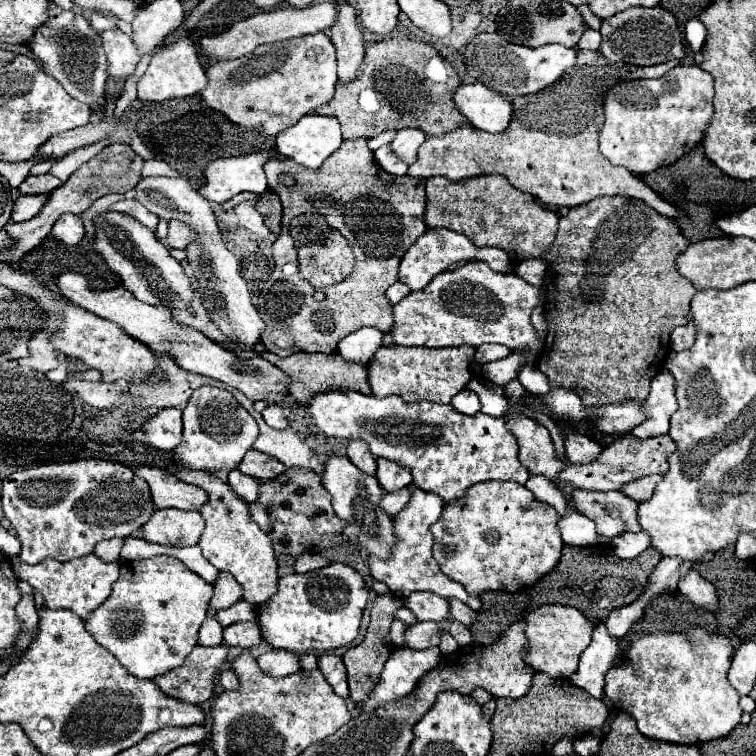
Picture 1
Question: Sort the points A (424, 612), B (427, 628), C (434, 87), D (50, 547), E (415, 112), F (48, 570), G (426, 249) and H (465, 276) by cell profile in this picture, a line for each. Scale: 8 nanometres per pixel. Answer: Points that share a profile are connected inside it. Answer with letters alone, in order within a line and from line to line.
A
B
C E
D
F
G
H

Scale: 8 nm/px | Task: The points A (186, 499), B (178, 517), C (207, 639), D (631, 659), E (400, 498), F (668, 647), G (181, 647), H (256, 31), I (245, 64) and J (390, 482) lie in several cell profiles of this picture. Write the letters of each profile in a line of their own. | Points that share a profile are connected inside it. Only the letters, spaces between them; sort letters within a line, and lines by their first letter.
A
B
C
D F
E
G
H
I
J

